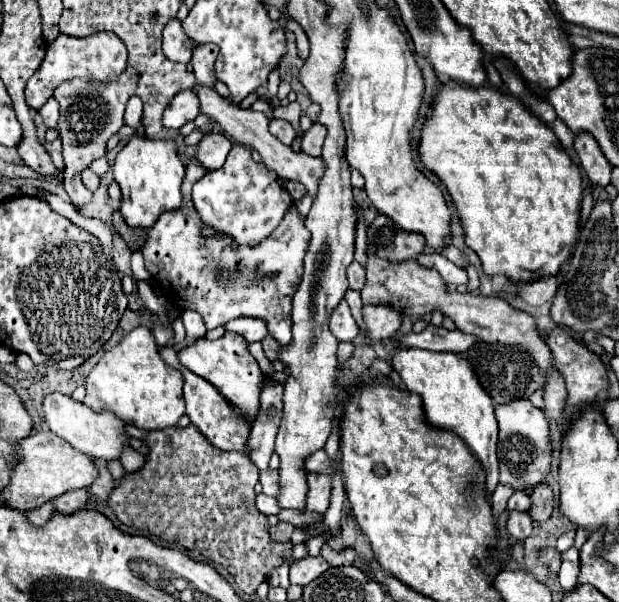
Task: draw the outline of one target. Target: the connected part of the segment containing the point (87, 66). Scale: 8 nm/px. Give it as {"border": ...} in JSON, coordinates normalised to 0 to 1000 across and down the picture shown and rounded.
{"border":[[[157,55],[141,61],[111,61],[95,58],[73,88],[73,98],[63,118],[47,131],[40,145],[40,161],[47,179],[61,184],[82,161],[86,141],[99,135],[131,128],[144,135],[186,135],[205,111],[205,81],[186,55]]]}

